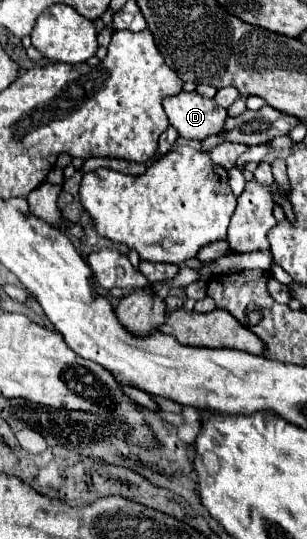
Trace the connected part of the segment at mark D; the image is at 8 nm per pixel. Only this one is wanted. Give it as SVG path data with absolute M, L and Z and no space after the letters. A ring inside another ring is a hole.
M181 91L175 97L167 97L167 101L163 101L163 107L169 117L169 123L177 129L179 137L183 139L201 143L211 135L227 133L227 111L219 109L219 105L215 105L213 99L201 97L195 91Z

